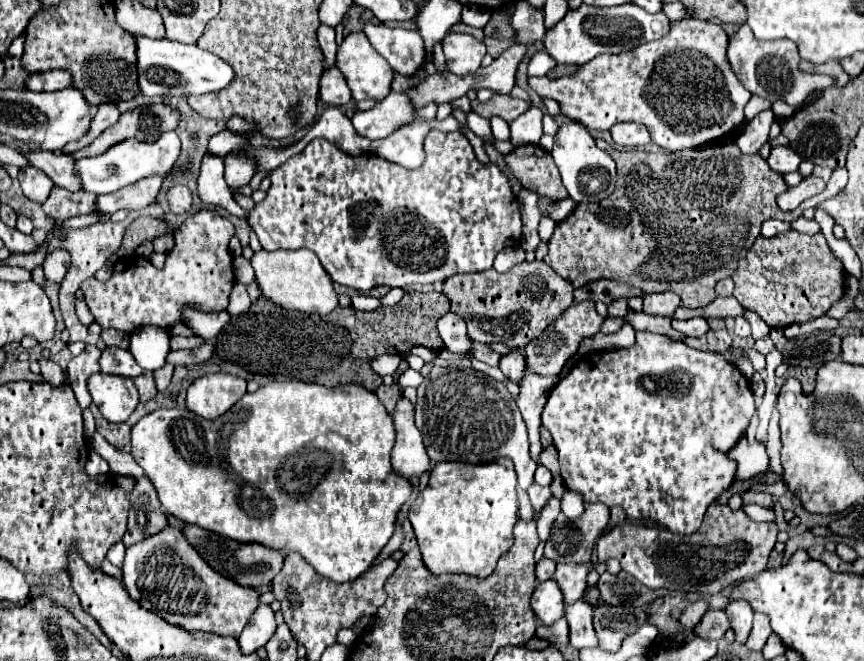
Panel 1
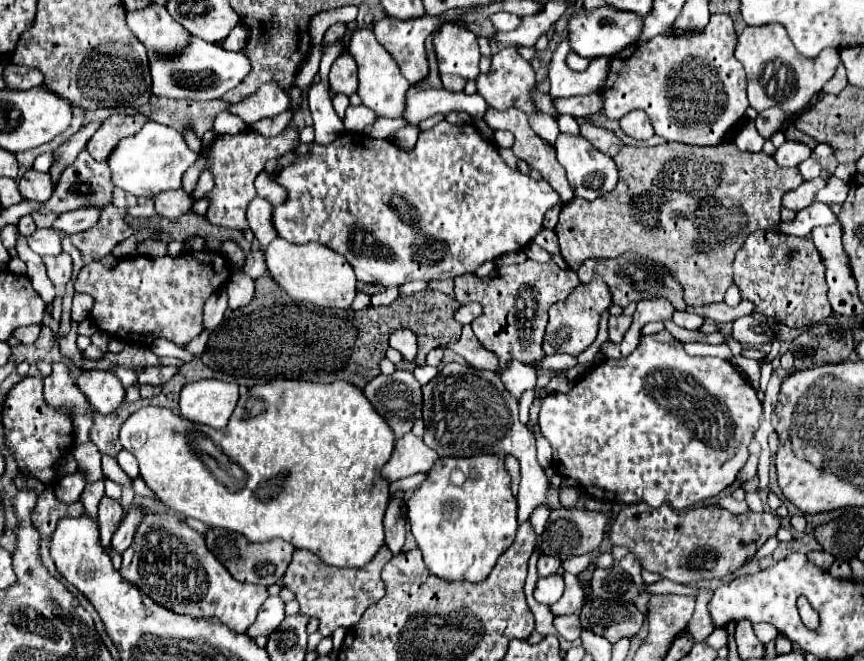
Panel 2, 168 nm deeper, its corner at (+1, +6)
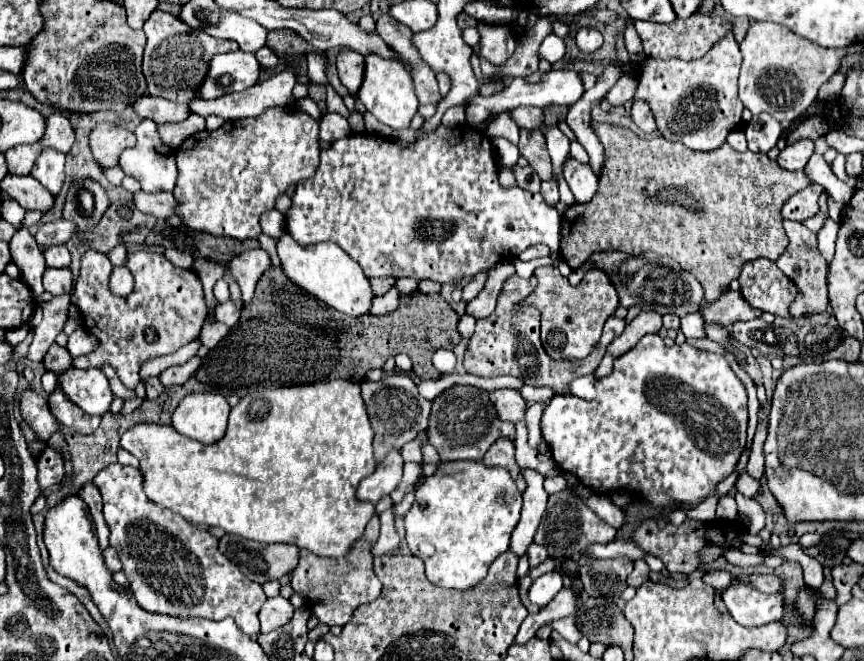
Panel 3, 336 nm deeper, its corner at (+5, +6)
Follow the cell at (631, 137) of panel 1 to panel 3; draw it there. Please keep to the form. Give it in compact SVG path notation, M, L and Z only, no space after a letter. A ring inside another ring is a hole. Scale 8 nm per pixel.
M633 102L633 108L631 108L631 118L633 118L633 122L637 124L637 128L641 130L641 132L645 132L645 134L651 134L651 132L655 132L655 120L653 120L653 116L651 116L651 110L647 108L647 104L643 104L643 102Z

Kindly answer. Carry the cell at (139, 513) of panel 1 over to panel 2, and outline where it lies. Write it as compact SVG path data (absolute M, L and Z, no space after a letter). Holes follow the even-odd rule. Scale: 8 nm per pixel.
M133 508L133 510L127 514L127 518L123 520L123 524L119 526L119 530L117 530L117 532L113 534L113 538L111 538L111 548L113 548L115 552L123 554L123 552L131 546L133 536L135 536L137 526L139 526L141 520L143 520L143 510L141 510L141 508Z

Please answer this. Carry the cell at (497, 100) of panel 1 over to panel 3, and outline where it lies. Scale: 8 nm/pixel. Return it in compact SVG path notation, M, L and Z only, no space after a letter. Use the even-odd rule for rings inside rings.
M521 128L521 138L519 138L519 152L521 156L527 158L529 166L535 168L535 172L541 176L541 180L551 180L551 160L545 148L543 134L539 130L523 130Z

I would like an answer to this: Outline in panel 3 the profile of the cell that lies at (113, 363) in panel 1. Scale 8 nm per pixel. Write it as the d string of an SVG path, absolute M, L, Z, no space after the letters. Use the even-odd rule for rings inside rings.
M191 358L191 360L189 360L187 364L183 364L183 366L171 366L171 368L163 370L163 372L159 374L159 380L161 380L163 386L185 384L185 382L193 376L193 372L197 372L199 364L201 364L201 358Z

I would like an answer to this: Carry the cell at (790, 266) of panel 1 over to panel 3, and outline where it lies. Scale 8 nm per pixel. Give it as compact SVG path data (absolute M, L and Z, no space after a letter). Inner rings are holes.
M767 258L745 262L741 268L739 284L743 298L751 306L773 316L793 318L789 308L797 298L799 288L793 284L793 280L787 280L787 276L781 274L775 262Z

